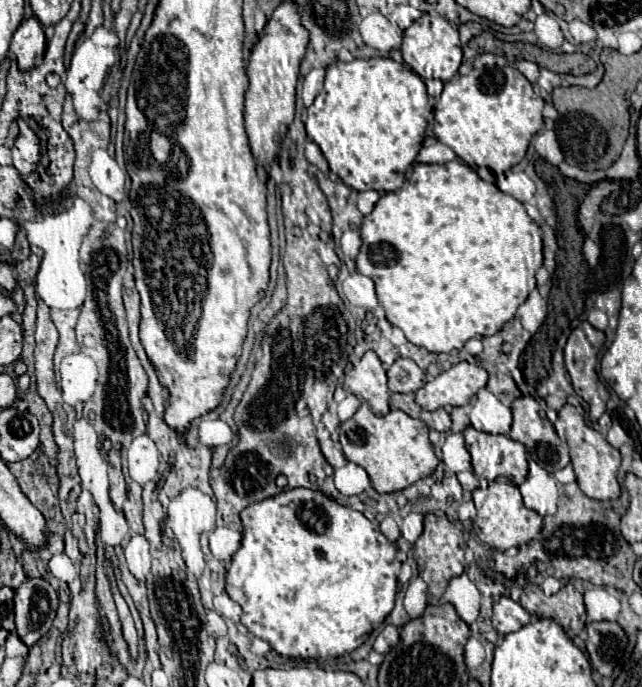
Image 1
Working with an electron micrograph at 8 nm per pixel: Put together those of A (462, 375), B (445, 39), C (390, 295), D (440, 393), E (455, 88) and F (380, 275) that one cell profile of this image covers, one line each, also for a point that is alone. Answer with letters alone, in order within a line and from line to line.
A D
B
C F
E

